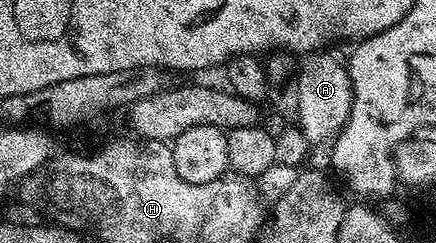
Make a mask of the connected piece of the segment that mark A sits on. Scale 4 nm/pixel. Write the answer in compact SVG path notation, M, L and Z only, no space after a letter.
M331 49L319 50L307 55L299 65L295 80L297 82L297 110L296 124L312 146L326 138L331 139L338 131L341 131L351 114L351 106L354 101L354 91L351 86L349 67L345 65L345 57L340 56Z

